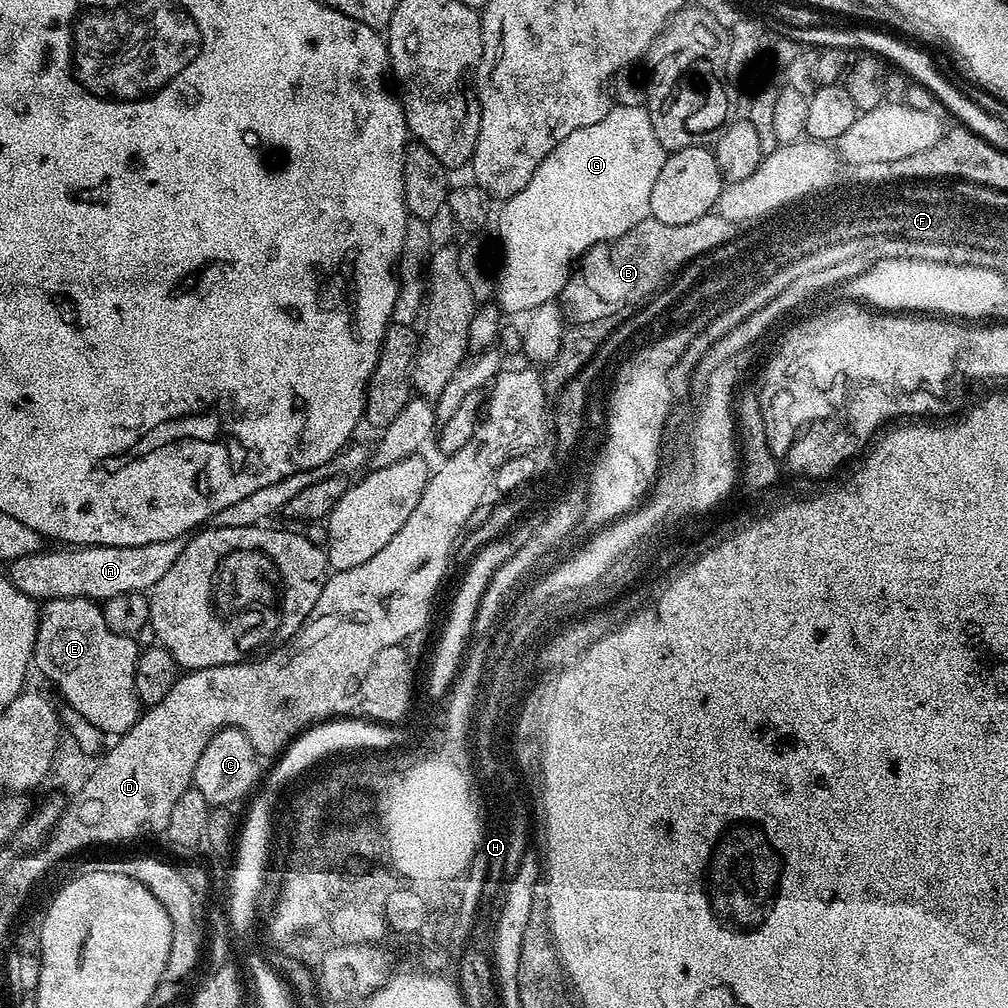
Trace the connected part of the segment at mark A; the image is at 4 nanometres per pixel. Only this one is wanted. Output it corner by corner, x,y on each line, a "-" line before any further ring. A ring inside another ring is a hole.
178,539
146,542
146,546
56,546
53,552
41,550
11,561
10,579
22,594
37,602
54,598
87,598
103,602
117,594
148,594
162,580
166,570
178,562
184,545
185,541

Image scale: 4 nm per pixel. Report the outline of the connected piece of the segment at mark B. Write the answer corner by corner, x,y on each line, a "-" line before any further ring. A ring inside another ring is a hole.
716,210
682,226
670,226
667,222
651,218
638,222
638,226
626,230
626,234
617,240
596,244
580,257
558,297
563,315
572,324
620,316
627,304
636,306
655,296
679,273
676,272
679,268
686,267
688,263
691,265
699,255
717,251
719,241
724,241
724,237
730,238
734,231
734,226
730,226
730,222

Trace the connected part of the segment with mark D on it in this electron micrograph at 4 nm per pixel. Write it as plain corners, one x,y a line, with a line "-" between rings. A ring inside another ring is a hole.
525,367
516,368
513,372
504,370
497,375
487,393
489,396
486,396
486,415
477,424
470,442
447,457
443,461
445,464
429,475
426,490
422,490
422,496
418,498
410,518
403,523
402,530
398,530
398,534
394,534
394,538
390,538
390,542
386,542
374,558
362,562
362,566
332,572
324,581
318,602
314,602
314,610
310,610
295,634
273,647
269,651
273,652
261,660
249,658
226,666
185,671
177,675
174,686
170,686
162,702
141,711
138,722
134,722
134,726
130,726
130,730
113,743
116,745
108,753
105,751
96,760
100,761
95,761
81,788
83,795
80,795
78,803
72,804
56,834
48,836
47,851
36,859
23,860
19,874
21,880
36,876
45,865
50,865
53,857
63,860
62,854
77,848
77,845
91,848
94,840
119,843
136,840
139,836
152,836
155,832
163,833
170,822
174,804
184,791
193,787
192,775
198,766
198,758
202,758
202,750
206,750
210,738
223,728
236,728
246,734
246,738
250,738
250,746
254,746
261,757
275,757
313,724
347,717
351,713
348,711
357,707
362,678
366,678
366,670
370,670
374,658
378,658
378,654
387,647
403,645
407,636
427,626
436,591
448,572
452,543
456,544
461,539
464,523
479,510
488,492
493,491
495,475
505,457
518,452
526,453
528,447
539,443
543,413
539,383
543,377
535,367

